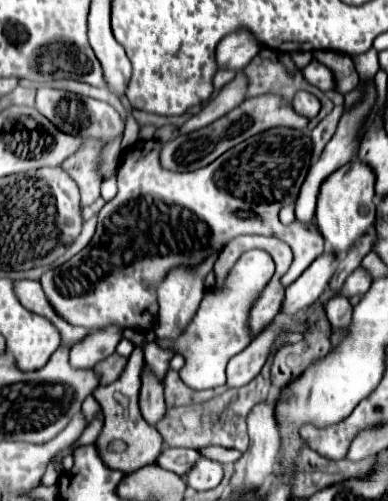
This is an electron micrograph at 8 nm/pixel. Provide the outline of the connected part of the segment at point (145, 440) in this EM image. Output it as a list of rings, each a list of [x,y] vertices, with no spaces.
[[[138,346],[132,351],[128,365],[118,381],[106,387],[98,387],[94,391],[94,397],[102,405],[104,411],[104,427],[96,439],[96,449],[100,459],[104,461],[106,467],[122,471],[122,473],[132,473],[144,465],[150,465],[156,461],[156,455],[162,451],[162,439],[160,433],[148,425],[138,409],[138,391],[140,391],[140,367],[144,363],[144,353],[142,347]]]

